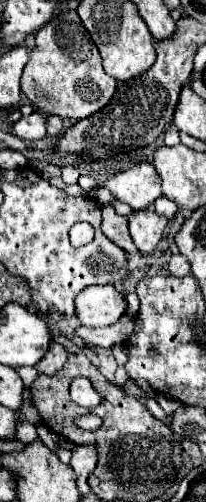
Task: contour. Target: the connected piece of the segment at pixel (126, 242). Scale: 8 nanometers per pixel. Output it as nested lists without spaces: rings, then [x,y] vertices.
[[[102,206],[102,226],[100,230],[108,240],[112,240],[116,246],[120,246],[126,254],[138,254],[138,248],[134,246],[130,234],[128,234],[128,218],[116,214],[112,206]]]

